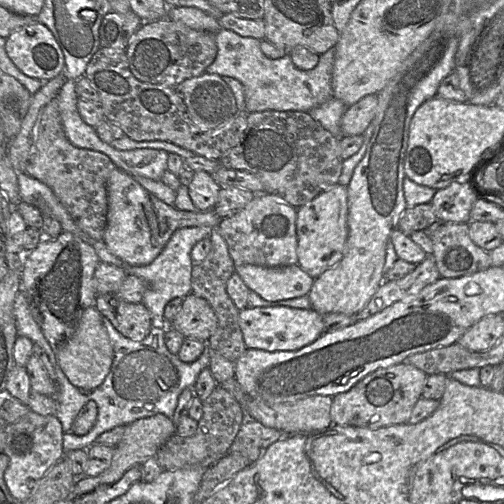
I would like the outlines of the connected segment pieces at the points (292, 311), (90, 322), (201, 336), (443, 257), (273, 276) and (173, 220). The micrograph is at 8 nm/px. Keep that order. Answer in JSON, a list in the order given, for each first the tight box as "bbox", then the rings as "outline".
[{"bbox":[239,306,325,352],"outline":[[[287,306],[244,308],[239,312],[239,325],[248,349],[269,352],[298,350],[314,342],[325,332],[323,315],[313,309]]]},{"bbox":[57,306,114,392],"outline":[[[95,306],[87,308],[80,319],[75,334],[57,353],[59,365],[69,381],[81,391],[92,392],[109,374],[114,358],[113,345],[103,323],[103,316]]]},{"bbox":[169,293,217,342],"outline":[[[190,293],[169,326],[185,338],[207,342],[217,328],[217,316],[207,300]]]},{"bbox":[424,221,491,277],"outline":[[[436,221],[424,231],[432,241],[431,256],[441,277],[471,275],[491,266],[489,252],[472,241],[467,223]]]},{"bbox":[235,264,314,301],"outline":[[[244,264],[235,272],[250,289],[267,301],[280,301],[308,295],[314,280],[298,264],[264,267]]]},{"bbox":[103,168,220,266],"outline":[[[119,168],[109,175],[107,193],[108,214],[103,241],[111,253],[131,266],[151,263],[176,230],[191,226],[217,228],[220,221],[213,209],[190,212],[164,203],[144,189],[132,175]]]}]

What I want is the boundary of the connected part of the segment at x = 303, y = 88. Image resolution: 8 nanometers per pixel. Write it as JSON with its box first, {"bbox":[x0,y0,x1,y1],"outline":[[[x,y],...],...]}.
{"bbox":[206,29,336,113],"outline":[[[221,29],[215,34],[218,53],[206,72],[220,77],[237,79],[243,86],[245,110],[248,113],[265,110],[309,112],[328,101],[333,96],[333,68],[336,48],[331,48],[320,56],[320,61],[311,70],[301,70],[293,62],[291,51],[284,57],[271,59],[261,50],[261,40],[242,37],[231,30]]]}

